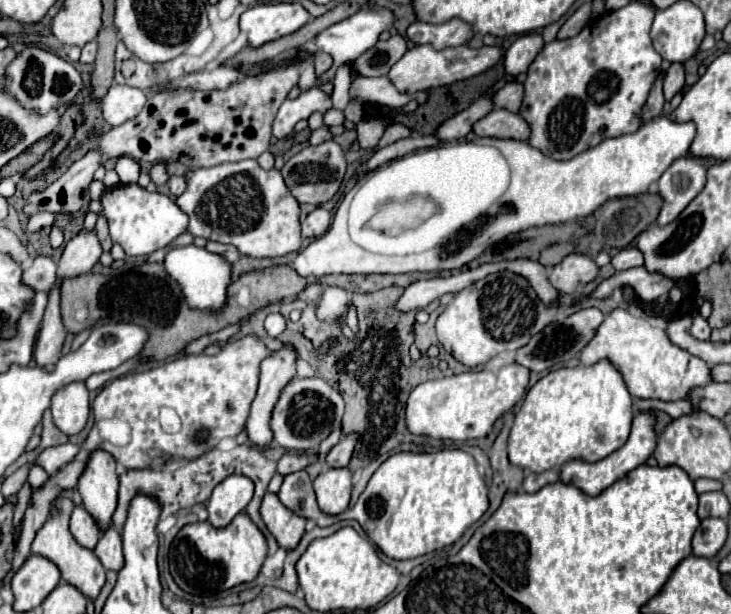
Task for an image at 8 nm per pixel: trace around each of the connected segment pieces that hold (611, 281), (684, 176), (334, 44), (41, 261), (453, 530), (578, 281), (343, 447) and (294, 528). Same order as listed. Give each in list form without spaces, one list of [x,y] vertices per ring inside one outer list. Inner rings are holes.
[[[643,266],[641,268],[629,268],[623,272],[615,272],[611,278],[603,280],[593,290],[591,296],[593,298],[611,298],[613,290],[623,288],[623,286],[631,286],[643,302],[653,302],[661,296],[667,296],[669,290],[673,288],[673,282],[663,278],[661,274],[647,272]]]
[[[679,158],[663,172],[657,182],[659,194],[663,196],[663,208],[659,212],[657,224],[665,226],[673,222],[681,210],[703,190],[705,186],[705,166],[693,158]]]
[[[361,8],[357,14],[345,18],[343,22],[337,22],[333,26],[329,26],[327,30],[323,30],[317,38],[315,38],[315,46],[323,52],[327,52],[333,58],[333,67],[317,78],[318,82],[333,81],[335,73],[341,64],[351,62],[355,58],[359,58],[363,52],[367,52],[369,48],[373,48],[373,44],[379,40],[379,34],[383,30],[389,30],[395,24],[395,14],[389,8]]]
[[[37,256],[33,264],[23,272],[23,284],[33,290],[51,290],[57,280],[57,264],[47,256]]]
[[[439,450],[439,452],[397,452],[389,456],[371,476],[357,504],[347,510],[347,518],[353,518],[367,532],[369,540],[393,560],[409,560],[427,552],[439,550],[457,542],[463,532],[475,524],[489,508],[487,486],[477,470],[471,454],[463,450]]]
[[[569,254],[561,264],[551,268],[549,280],[563,294],[575,294],[585,284],[595,280],[599,268],[593,258],[585,254]]]
[[[351,432],[351,434],[343,436],[341,442],[327,454],[325,464],[327,464],[329,468],[341,468],[341,466],[347,466],[349,460],[351,460],[351,454],[353,454],[355,444],[357,444],[357,432]]]
[[[267,492],[263,496],[261,516],[263,516],[263,522],[267,524],[269,532],[277,538],[281,548],[289,550],[289,548],[297,546],[297,542],[301,540],[301,536],[305,532],[307,518],[297,516],[295,512],[289,512],[289,508],[285,508],[281,504],[281,500],[277,498],[277,494],[273,494],[273,492]]]

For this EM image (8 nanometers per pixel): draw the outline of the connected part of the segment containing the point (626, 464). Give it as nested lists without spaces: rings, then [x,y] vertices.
[[[641,410],[635,414],[633,418],[633,426],[631,426],[631,436],[629,440],[619,448],[615,450],[613,454],[605,456],[603,460],[599,462],[583,462],[583,460],[571,460],[567,462],[563,468],[561,468],[561,482],[567,482],[567,484],[573,484],[577,488],[581,488],[583,492],[595,496],[599,492],[603,492],[605,488],[609,488],[611,484],[615,484],[617,480],[621,480],[623,476],[627,476],[631,470],[635,470],[637,466],[645,464],[649,460],[649,456],[653,454],[655,446],[657,446],[657,434],[655,434],[655,422],[657,418],[653,414],[649,414],[649,410]]]

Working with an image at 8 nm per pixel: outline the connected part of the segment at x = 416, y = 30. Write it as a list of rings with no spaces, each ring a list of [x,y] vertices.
[[[449,20],[443,24],[415,22],[407,30],[407,38],[415,44],[431,44],[435,50],[467,44],[473,38],[473,26],[463,20]]]

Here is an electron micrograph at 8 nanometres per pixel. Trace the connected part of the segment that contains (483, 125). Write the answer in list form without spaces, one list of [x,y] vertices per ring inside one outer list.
[[[493,110],[483,120],[479,120],[473,126],[473,132],[477,136],[489,136],[489,138],[513,138],[513,140],[529,140],[529,124],[509,110]]]

